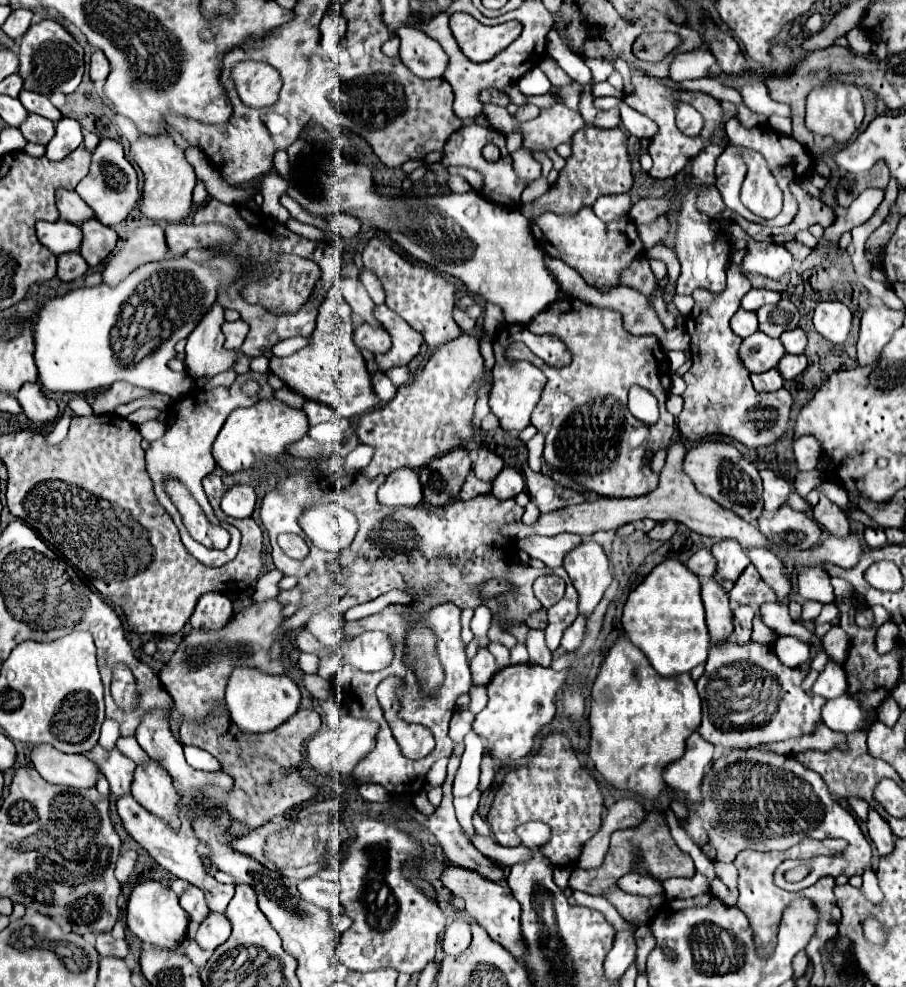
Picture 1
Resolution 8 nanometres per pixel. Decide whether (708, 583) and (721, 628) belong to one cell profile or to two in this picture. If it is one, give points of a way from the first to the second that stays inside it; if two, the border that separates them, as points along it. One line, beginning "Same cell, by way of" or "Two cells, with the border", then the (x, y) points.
Same cell, by way of (717, 606)

